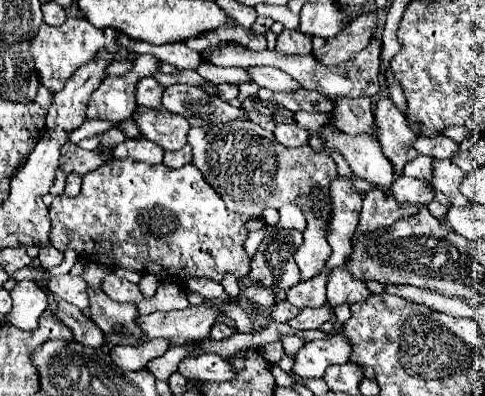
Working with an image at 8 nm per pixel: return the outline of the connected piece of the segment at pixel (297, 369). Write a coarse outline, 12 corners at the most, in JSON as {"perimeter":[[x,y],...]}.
{"perimeter":[[341,332],[307,342],[293,372],[321,378],[331,364],[349,362]]}

